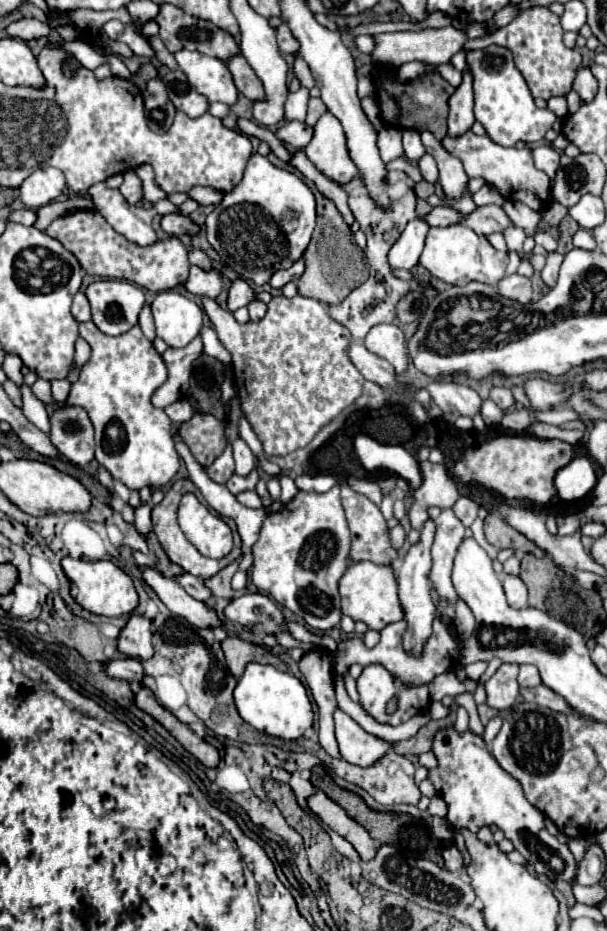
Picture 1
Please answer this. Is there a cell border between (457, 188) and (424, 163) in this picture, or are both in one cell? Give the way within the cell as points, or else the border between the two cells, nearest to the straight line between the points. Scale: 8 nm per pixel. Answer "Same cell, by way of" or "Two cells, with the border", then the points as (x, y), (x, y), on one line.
Two cells, with the border (426, 153), (432, 155), (432, 157), (436, 160), (439, 169), (439, 179), (437, 180), (437, 182)

